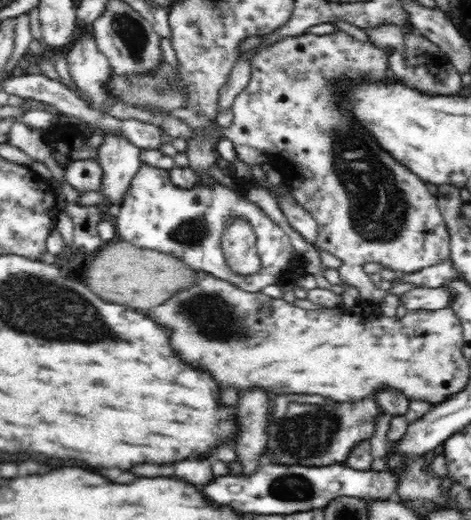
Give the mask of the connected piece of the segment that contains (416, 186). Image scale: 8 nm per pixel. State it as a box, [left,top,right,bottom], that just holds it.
[222,32,450,303]

